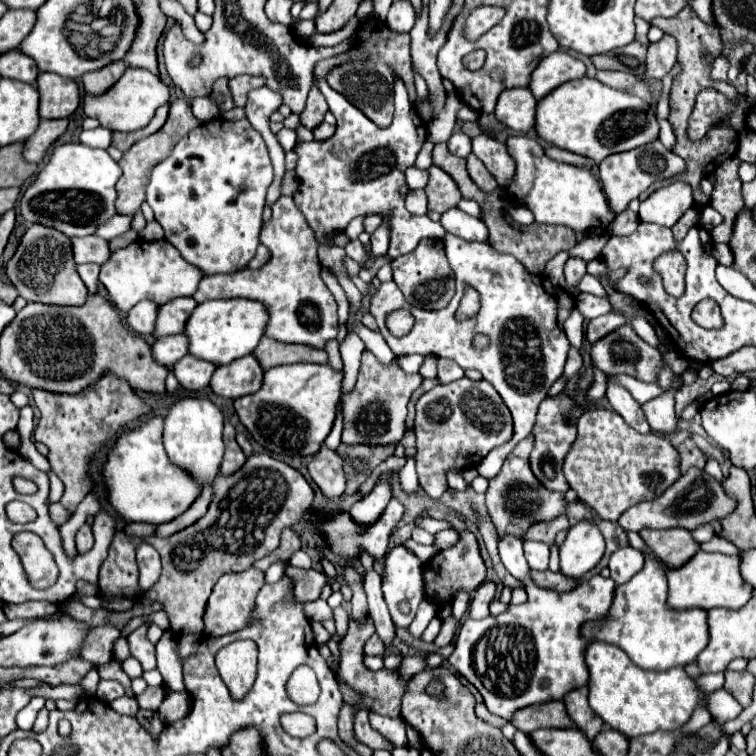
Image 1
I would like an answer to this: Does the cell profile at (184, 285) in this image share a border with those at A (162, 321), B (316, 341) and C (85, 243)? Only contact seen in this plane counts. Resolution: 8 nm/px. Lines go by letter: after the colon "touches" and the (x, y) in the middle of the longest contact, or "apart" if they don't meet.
A: touches (175, 298)
B: touches (197, 286)
C: touches (106, 259)

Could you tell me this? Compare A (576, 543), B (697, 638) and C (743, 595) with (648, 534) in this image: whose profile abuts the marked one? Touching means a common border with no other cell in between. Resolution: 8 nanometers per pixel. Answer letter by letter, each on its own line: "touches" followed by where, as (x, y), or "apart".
A: apart
B: touches (651, 550)
C: touches (685, 562)

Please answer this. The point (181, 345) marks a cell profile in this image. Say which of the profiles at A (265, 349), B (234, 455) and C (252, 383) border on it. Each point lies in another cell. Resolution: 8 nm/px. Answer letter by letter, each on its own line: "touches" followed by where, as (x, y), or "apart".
A: apart
B: apart
C: apart

